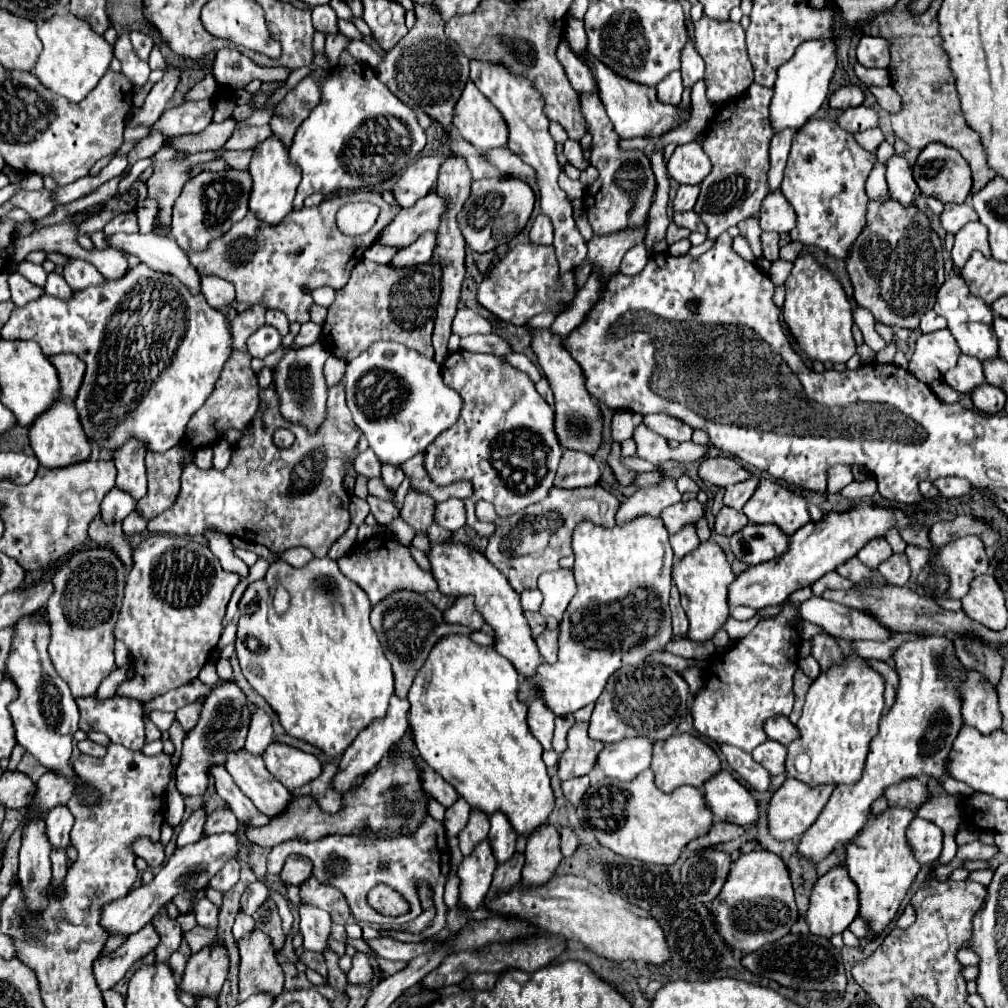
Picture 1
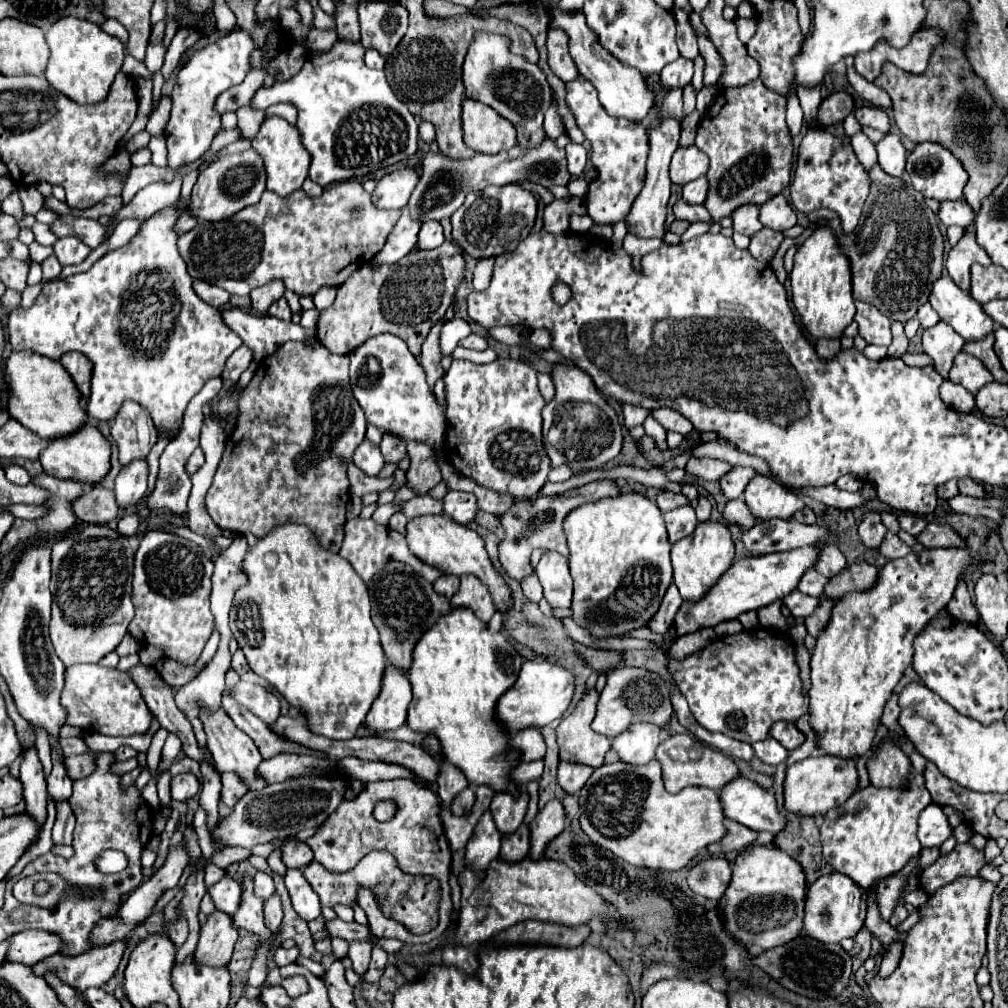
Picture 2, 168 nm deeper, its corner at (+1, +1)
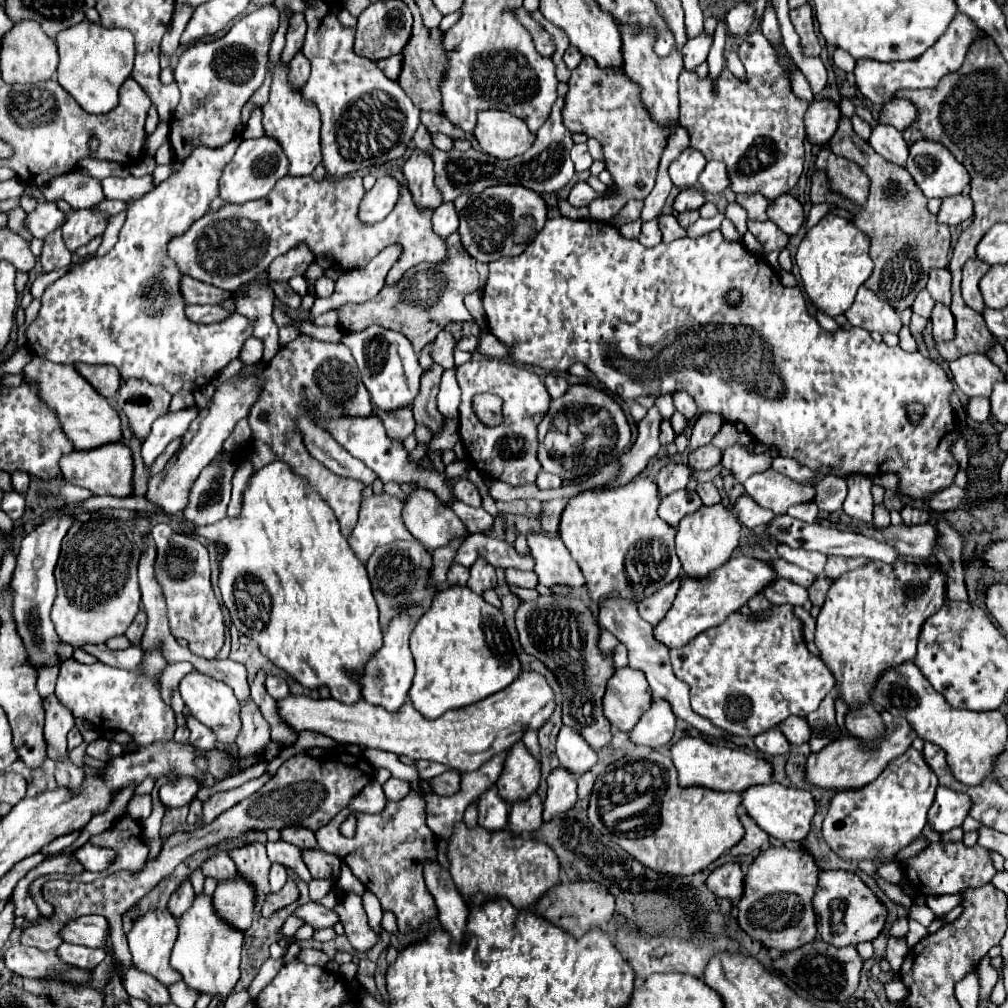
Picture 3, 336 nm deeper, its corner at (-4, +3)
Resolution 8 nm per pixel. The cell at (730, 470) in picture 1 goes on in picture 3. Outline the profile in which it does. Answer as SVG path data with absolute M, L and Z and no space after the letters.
M704 445L700 449L694 449L688 455L688 465L694 471L706 471L712 469L714 465L718 465L722 461L722 451L716 449L714 445Z

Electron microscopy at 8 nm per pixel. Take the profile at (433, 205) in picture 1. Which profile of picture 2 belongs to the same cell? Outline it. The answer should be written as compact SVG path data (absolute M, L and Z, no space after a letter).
M545 137L537 147L525 149L521 145L515 145L509 151L501 151L497 155L483 155L475 153L471 159L449 159L447 155L441 155L441 151L429 151L421 159L421 177L419 183L409 199L409 211L413 219L429 221L441 221L445 217L451 217L465 201L465 197L473 191L483 191L489 185L509 185L519 181L531 181L545 187L551 185L567 185L571 179L567 171L567 159L565 151L555 145L551 137Z

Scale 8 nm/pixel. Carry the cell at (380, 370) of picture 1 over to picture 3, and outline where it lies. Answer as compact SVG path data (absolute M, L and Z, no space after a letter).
M368 327L362 333L344 333L342 343L350 347L360 375L362 383L366 385L372 403L382 409L382 411L396 411L402 407L408 407L414 403L414 397L420 391L420 377L422 377L422 367L418 363L418 355L414 353L410 341L398 333L390 331L384 327Z

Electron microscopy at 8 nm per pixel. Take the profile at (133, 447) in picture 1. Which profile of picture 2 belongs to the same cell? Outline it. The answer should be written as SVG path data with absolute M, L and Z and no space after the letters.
M133 401L121 403L115 419L111 421L111 435L119 447L121 465L133 459L143 459L157 441L157 429L145 407Z

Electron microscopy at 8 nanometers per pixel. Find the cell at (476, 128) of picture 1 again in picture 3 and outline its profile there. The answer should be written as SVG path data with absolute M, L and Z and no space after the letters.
M496 109L478 113L474 137L484 153L500 159L522 155L534 143L534 135L522 119Z

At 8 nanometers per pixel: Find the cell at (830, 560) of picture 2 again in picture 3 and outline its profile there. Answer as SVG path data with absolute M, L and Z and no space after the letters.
M778 545L778 555L786 561L812 571L814 575L820 575L826 567L826 555L818 551L806 551L806 549L790 549L786 545Z

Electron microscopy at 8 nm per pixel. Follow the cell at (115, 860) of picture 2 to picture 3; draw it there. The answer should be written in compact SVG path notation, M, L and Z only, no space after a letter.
M86 843L84 847L80 847L74 857L78 857L78 861L82 861L86 871L104 871L108 869L114 859L116 859L116 851L114 849L102 849L102 847L94 847L90 843Z

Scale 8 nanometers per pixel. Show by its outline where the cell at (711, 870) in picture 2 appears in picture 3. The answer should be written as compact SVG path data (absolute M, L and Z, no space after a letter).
M726 863L722 867L716 867L708 875L706 885L714 895L734 899L734 897L742 895L742 881L744 881L744 875L742 875L740 865L738 863Z

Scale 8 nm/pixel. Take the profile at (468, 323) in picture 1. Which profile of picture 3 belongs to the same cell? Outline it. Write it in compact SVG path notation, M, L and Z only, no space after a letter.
M440 331L434 339L434 347L432 347L432 359L436 363L440 363L444 369L454 367L454 347L456 347L456 339L450 331Z

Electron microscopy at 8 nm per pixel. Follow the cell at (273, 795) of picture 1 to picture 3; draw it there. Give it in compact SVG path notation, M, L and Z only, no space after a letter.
M192 671L182 679L180 685L180 695L184 699L184 703L188 705L188 709L192 711L192 715L204 723L206 727L210 727L216 733L216 745L222 747L232 747L236 743L236 737L242 729L242 721L240 721L240 703L234 697L232 689L220 681L214 681L210 675L204 675L200 671Z

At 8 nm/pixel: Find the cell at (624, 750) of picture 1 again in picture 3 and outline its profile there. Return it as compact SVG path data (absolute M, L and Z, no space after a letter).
M654 699L652 709L648 709L636 727L630 731L630 741L634 745L644 745L650 749L666 745L674 735L674 713L670 705L662 699Z

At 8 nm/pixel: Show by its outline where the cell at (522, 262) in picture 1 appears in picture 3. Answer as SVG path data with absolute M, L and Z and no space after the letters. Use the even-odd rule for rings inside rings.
M554 217L546 221L544 229L538 233L538 237L532 241L532 245L518 257L502 257L494 263L490 263L490 277L486 283L486 295L484 297L484 311L486 311L486 321L490 327L490 333L496 335L500 341L506 345L512 345L512 357L518 363L524 365L538 365L544 369L552 371L568 371L568 367L576 361L584 363L594 377L612 393L620 395L624 401L634 401L640 395L650 395L650 397L660 397L666 393L674 391L688 391L690 397L694 397L696 407L700 413L718 413L724 417L724 421L730 423L742 423L746 431L758 441L768 445L770 449L776 449L780 457L792 457L800 465L820 471L828 469L830 473L840 473L844 477L848 475L884 475L884 473L894 473L900 479L898 493L910 497L910 499L928 499L930 495L950 487L954 483L954 475L958 471L958 461L952 453L952 447L958 439L966 439L968 451L976 453L986 445L986 437L980 435L976 429L968 425L960 425L954 409L950 395L953 392L953 384L944 369L916 353L906 353L900 347L888 347L886 343L876 343L868 331L852 327L850 331L836 331L828 333L824 331L814 317L806 313L806 301L804 295L800 293L798 287L786 287L780 283L778 273L764 261L762 255L756 255L748 251L742 243L738 241L728 241L720 233L720 229L710 231L698 239L676 239L672 243L660 243L656 247L646 249L640 245L636 239L628 241L624 239L618 229L614 229L608 223L602 221L592 221L592 219L582 219L582 221L572 221L568 217ZM736 289L742 293L742 301L738 303L728 303L728 293ZM910 403L920 403L924 407L922 419L918 423L912 423L908 417L908 407Z

